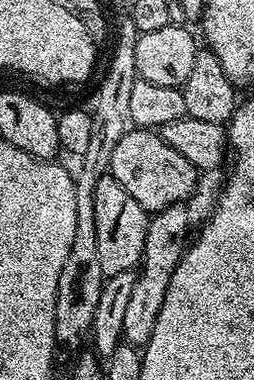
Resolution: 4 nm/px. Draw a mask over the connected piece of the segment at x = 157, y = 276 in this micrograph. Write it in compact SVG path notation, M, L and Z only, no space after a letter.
M199 187L191 194L189 204L170 205L158 210L148 220L143 259L137 269L133 295L129 299L128 306L125 307L124 342L142 347L147 344L149 335L153 335L153 323L157 323L157 315L161 315L161 303L165 303L165 291L169 287L173 271L179 266L179 261L185 252L185 244L189 239L187 231L194 223L195 217L202 218L212 208L212 205L213 193L211 197L209 190Z

